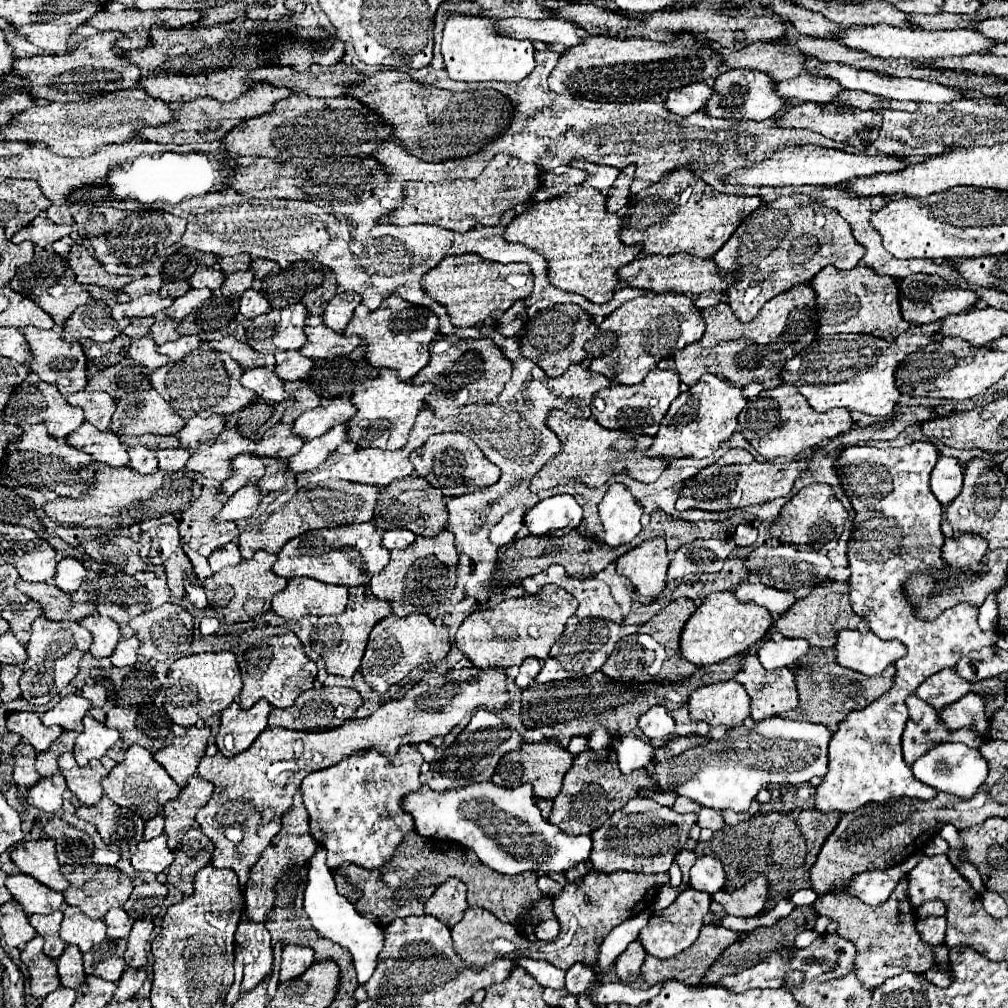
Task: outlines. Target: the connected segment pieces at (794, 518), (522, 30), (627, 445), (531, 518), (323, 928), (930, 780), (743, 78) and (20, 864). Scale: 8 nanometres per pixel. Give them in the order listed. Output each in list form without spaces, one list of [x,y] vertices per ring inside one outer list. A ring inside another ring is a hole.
[[[808,484],[802,490],[798,490],[786,506],[780,510],[776,522],[770,524],[770,538],[780,540],[782,544],[794,544],[794,546],[812,546],[818,552],[826,552],[836,548],[834,544],[838,542],[844,522],[848,518],[846,508],[834,498],[832,488],[828,484]]]
[[[506,18],[496,20],[496,30],[502,36],[512,36],[520,40],[538,40],[544,44],[564,44],[566,48],[576,46],[582,38],[576,34],[576,24],[560,18],[544,18],[544,20],[528,20],[528,18]]]
[[[554,408],[548,418],[546,418],[548,428],[560,438],[560,452],[552,456],[536,472],[536,476],[530,480],[530,490],[540,492],[546,488],[554,488],[558,484],[568,484],[570,480],[580,482],[588,488],[604,486],[614,474],[628,474],[630,478],[638,482],[654,482],[662,470],[666,468],[666,458],[648,458],[646,450],[652,444],[652,436],[636,436],[628,432],[618,432],[618,430],[606,430],[602,428],[596,420],[592,418],[574,418],[558,408]]]
[[[556,494],[526,510],[524,524],[532,536],[566,536],[582,520],[582,508],[570,494]]]
[[[318,848],[316,854],[312,856],[310,870],[308,870],[308,886],[304,892],[304,912],[308,914],[312,926],[320,932],[320,936],[344,946],[350,950],[354,958],[354,966],[358,972],[358,984],[366,984],[376,970],[378,964],[378,954],[382,952],[384,946],[384,930],[374,924],[370,918],[364,918],[354,910],[354,906],[338,894],[336,882],[332,878],[332,870],[326,866],[326,850]]]
[[[952,742],[934,746],[930,752],[926,752],[922,758],[914,762],[912,770],[916,780],[920,780],[922,784],[928,784],[940,792],[948,792],[962,798],[974,796],[976,788],[986,780],[986,774],[988,774],[988,766],[978,750],[972,750],[964,744],[952,744]]]
[[[728,70],[714,80],[712,96],[704,106],[704,112],[712,118],[732,118],[732,120],[766,120],[776,112],[784,110],[786,102],[776,94],[774,82],[758,70]]]
[[[40,838],[34,842],[20,842],[12,848],[10,860],[16,864],[20,874],[34,876],[40,884],[64,892],[68,888],[66,878],[60,874],[60,864],[56,858],[52,838]]]

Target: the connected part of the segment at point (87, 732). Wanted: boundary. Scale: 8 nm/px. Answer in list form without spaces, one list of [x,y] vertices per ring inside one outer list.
[[[84,716],[82,720],[84,730],[78,734],[74,744],[74,758],[80,766],[86,766],[92,758],[102,758],[106,750],[118,740],[118,732],[112,728],[106,728],[104,724],[96,722],[90,716]]]

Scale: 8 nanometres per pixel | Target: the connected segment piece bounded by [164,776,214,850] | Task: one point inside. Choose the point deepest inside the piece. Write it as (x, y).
(179, 813)

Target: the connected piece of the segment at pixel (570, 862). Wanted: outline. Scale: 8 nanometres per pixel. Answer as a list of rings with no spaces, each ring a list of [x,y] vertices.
[[[480,782],[444,792],[434,792],[422,784],[416,792],[404,796],[400,806],[414,818],[414,830],[420,836],[458,842],[470,848],[488,868],[508,876],[526,870],[538,874],[564,872],[588,860],[592,850],[590,836],[566,836],[540,816],[530,784],[500,788],[492,782]]]

